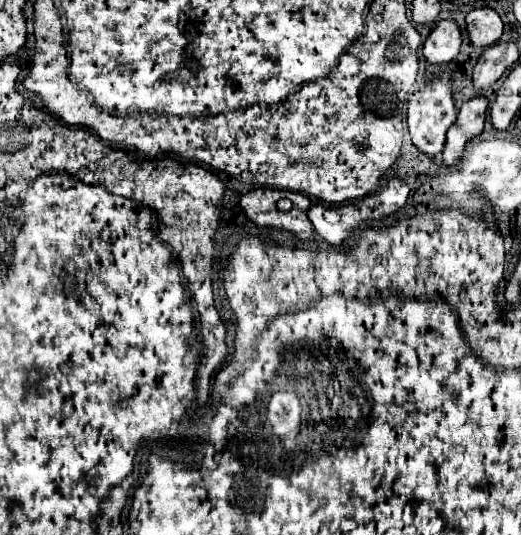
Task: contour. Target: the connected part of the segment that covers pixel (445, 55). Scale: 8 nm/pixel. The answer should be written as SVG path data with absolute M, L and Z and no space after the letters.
M438 20L436 28L424 42L424 58L428 64L448 64L460 50L462 34L452 20Z

